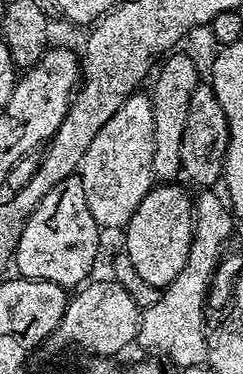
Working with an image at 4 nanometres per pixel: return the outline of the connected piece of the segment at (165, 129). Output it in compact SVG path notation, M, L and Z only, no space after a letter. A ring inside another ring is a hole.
M175 52L166 59L163 67L158 67L155 78L155 103L154 124L155 124L155 148L153 152L153 170L156 179L163 184L171 184L180 177L183 165L183 137L185 136L185 124L189 120L189 102L193 100L195 89L201 85L201 69L190 53Z

